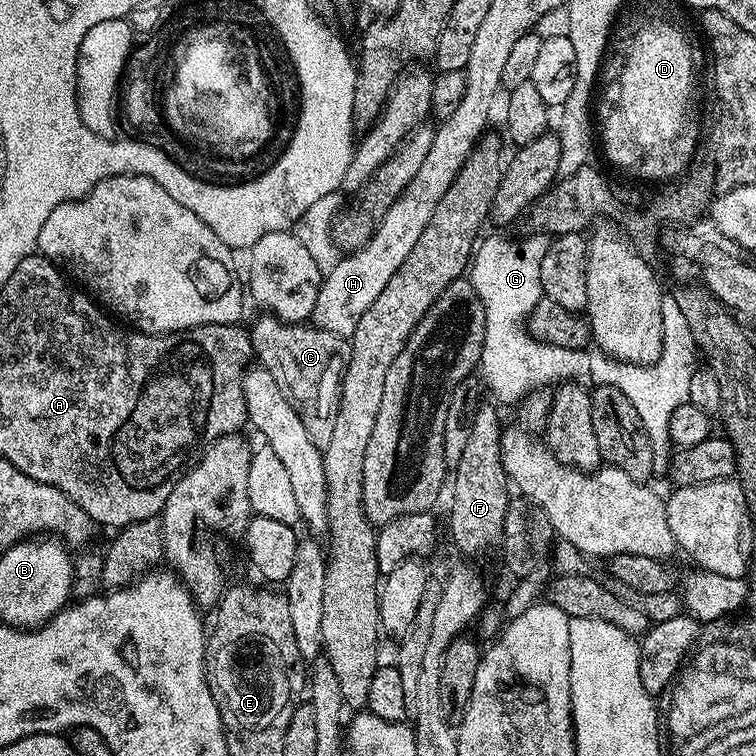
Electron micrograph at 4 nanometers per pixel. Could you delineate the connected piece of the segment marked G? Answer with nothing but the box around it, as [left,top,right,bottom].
[468,236,593,406]

